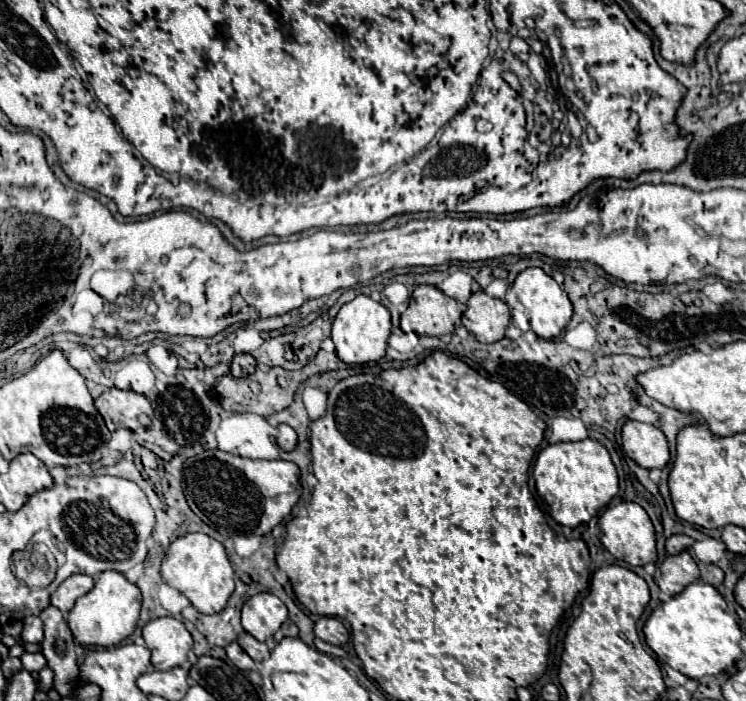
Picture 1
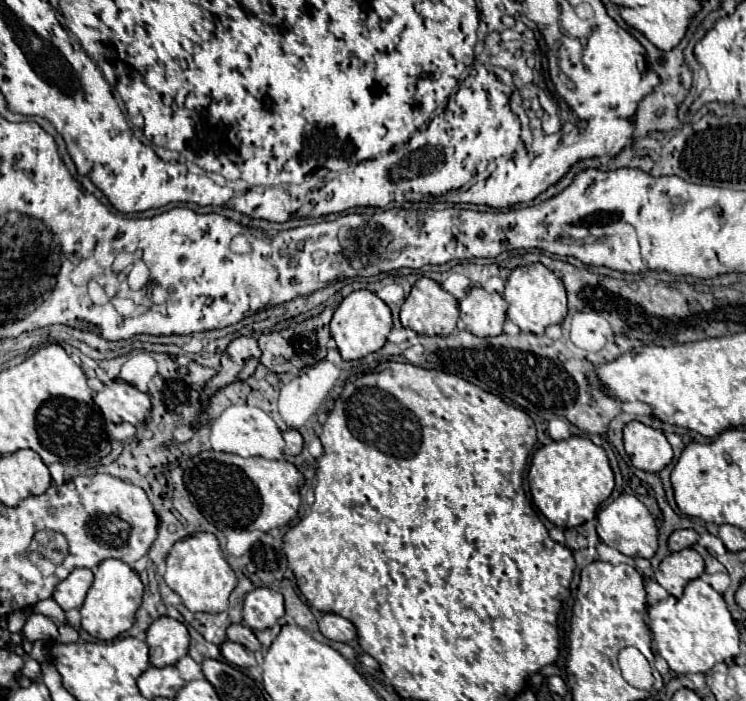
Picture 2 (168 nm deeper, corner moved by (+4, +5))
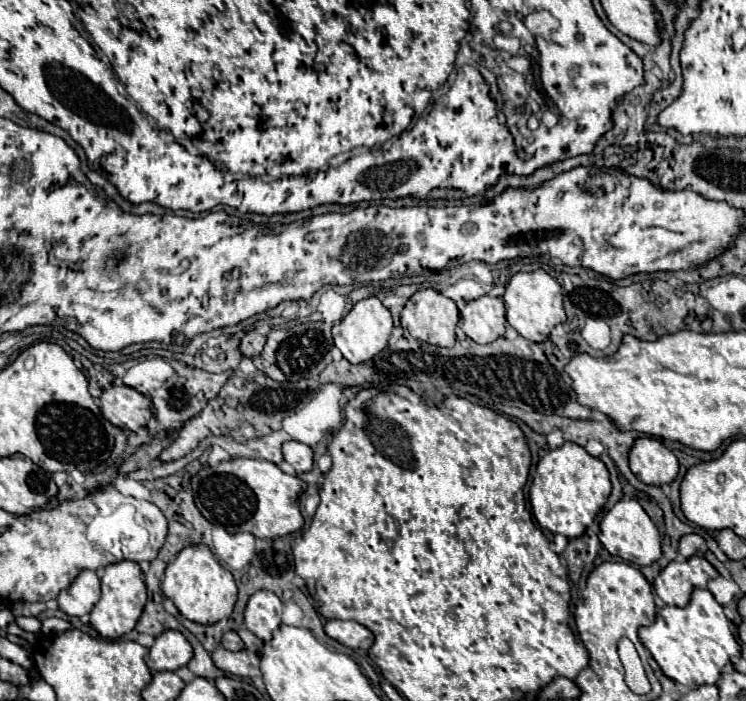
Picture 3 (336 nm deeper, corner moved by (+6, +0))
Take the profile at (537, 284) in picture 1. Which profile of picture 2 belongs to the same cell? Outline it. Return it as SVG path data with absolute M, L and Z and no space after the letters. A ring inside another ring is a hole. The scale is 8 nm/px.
M533 262L527 266L517 266L507 284L503 298L507 300L507 316L511 322L515 322L521 330L533 332L533 334L543 334L549 324L561 324L567 316L567 296L565 296L565 286L563 282L541 262Z

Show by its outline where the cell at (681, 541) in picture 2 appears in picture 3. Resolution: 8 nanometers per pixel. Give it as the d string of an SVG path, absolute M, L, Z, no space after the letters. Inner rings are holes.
M685 535L679 543L679 555L683 557L705 555L705 553L707 553L707 543L701 535Z

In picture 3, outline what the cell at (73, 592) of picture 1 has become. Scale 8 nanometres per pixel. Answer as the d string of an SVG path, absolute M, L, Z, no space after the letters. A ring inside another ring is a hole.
M81 571L73 585L59 593L59 609L67 615L87 615L101 597L101 583L95 571Z

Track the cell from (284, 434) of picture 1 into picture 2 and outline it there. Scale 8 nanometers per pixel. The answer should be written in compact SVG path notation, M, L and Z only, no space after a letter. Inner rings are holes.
M293 428L285 430L283 440L285 440L285 452L287 454L299 454L303 450L303 438L297 430L293 430Z

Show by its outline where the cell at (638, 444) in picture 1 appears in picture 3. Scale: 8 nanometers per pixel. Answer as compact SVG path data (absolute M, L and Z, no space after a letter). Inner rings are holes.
M643 437L637 439L629 453L631 471L635 477L647 485L665 485L671 483L679 473L677 457L657 439Z

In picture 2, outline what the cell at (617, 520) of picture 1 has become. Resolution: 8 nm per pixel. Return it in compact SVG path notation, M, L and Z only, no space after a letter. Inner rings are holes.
M621 494L619 498L615 498L613 502L605 504L599 510L597 534L599 534L601 542L605 542L607 546L611 546L611 548L615 548L621 554L631 556L631 558L653 558L653 554L657 552L657 526L655 526L655 520L649 514L649 510L645 508L645 504L639 502L631 494Z

